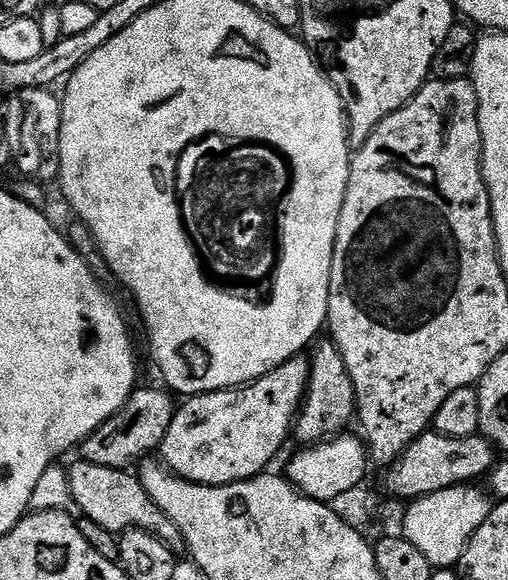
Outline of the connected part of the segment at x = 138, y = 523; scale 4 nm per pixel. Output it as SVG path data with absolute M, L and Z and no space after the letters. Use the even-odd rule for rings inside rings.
M79 459L78 464L69 465L71 496L75 500L79 513L92 519L97 525L115 534L121 534L128 528L139 528L151 532L156 538L163 540L175 554L186 548L186 540L180 534L176 522L152 502L148 490L144 490L141 480L133 471L108 466L96 466L92 462Z

